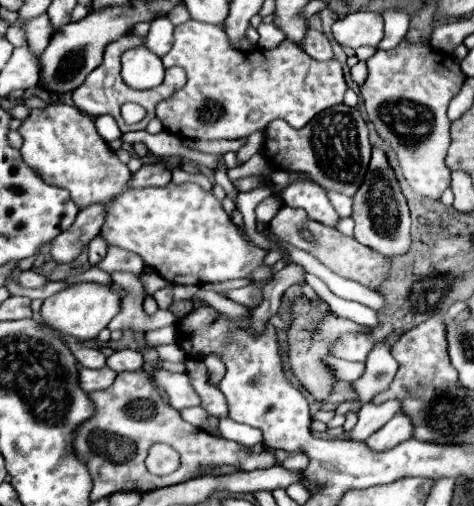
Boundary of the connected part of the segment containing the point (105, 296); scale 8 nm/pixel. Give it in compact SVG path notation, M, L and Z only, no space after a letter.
M80 282L74 286L68 286L60 290L58 294L50 296L42 304L42 316L46 322L64 334L72 334L82 342L94 340L100 330L108 326L108 322L120 312L120 296L112 290L110 284L98 284L98 282Z

